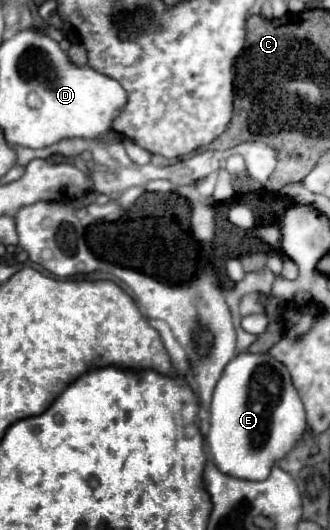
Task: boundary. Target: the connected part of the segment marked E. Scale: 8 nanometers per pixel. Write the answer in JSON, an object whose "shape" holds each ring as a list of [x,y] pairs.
{"shape":[[[237,354],[227,368],[223,370],[211,402],[211,428],[205,440],[211,452],[211,460],[215,466],[229,476],[243,480],[265,480],[271,472],[271,466],[281,460],[303,436],[305,430],[305,410],[299,400],[297,390],[291,384],[291,376],[287,368],[277,362],[271,354]]]}

